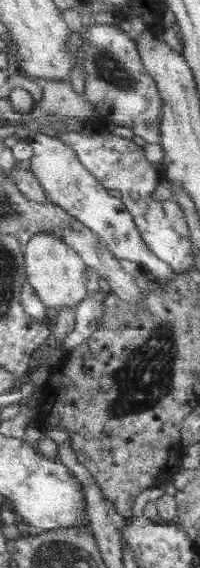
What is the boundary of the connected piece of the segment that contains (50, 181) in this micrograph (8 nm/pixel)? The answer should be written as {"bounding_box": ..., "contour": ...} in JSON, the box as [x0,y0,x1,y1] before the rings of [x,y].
{"bounding_box":[28,133,173,281],"contour":[[[33,133],[28,139],[32,146],[31,171],[44,187],[49,201],[74,215],[94,231],[118,257],[143,265],[147,274],[160,281],[170,281],[173,269],[158,259],[142,238],[133,215],[119,194],[111,195],[107,188],[84,166],[77,152],[62,140],[45,133]]]}

